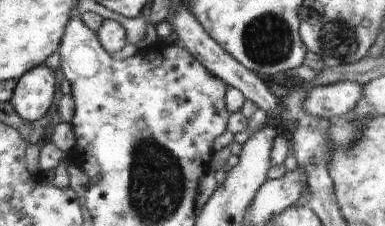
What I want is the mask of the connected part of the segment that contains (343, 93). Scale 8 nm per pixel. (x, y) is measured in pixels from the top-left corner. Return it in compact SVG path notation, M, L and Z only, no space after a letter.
M344 81L312 87L302 103L303 115L316 115L325 119L340 119L356 108L363 99L364 84Z

